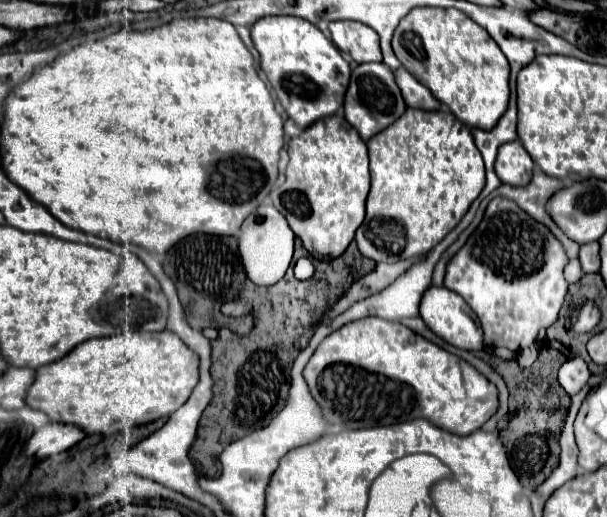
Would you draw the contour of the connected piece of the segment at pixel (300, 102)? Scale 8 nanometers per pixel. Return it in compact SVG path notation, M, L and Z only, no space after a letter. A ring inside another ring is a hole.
M264 17L250 31L254 47L260 53L260 67L298 127L306 129L342 109L350 83L350 63L316 25L298 17Z

